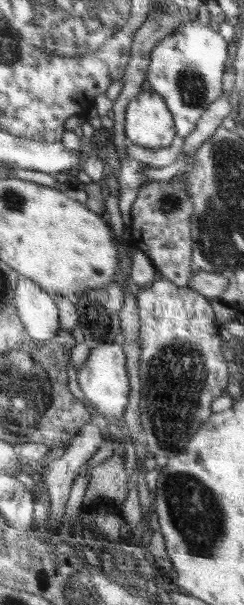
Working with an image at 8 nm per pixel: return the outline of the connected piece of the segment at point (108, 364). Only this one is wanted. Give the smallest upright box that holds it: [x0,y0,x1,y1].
[77,340,130,420]

